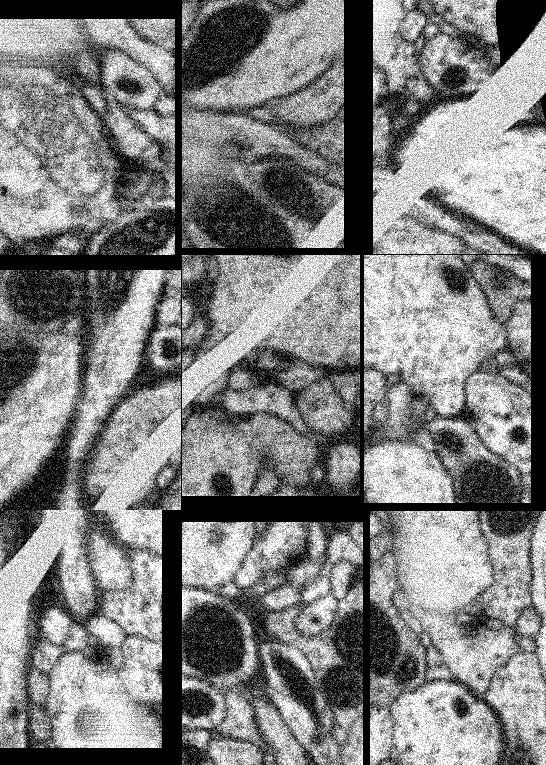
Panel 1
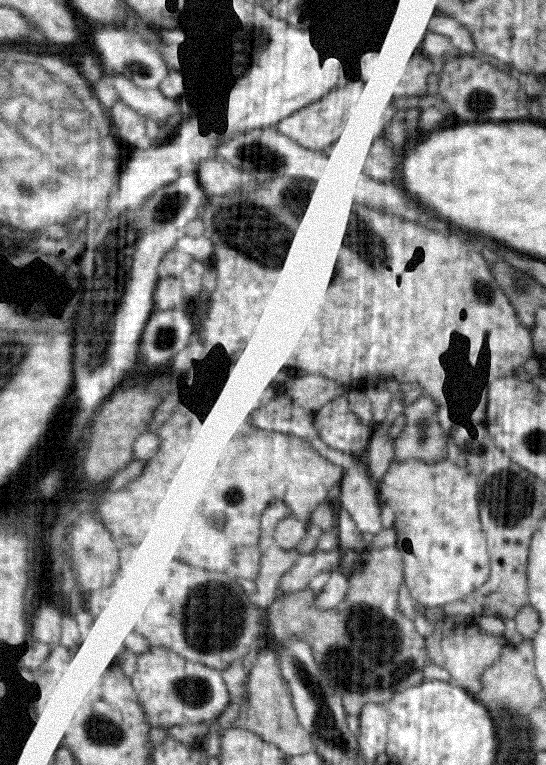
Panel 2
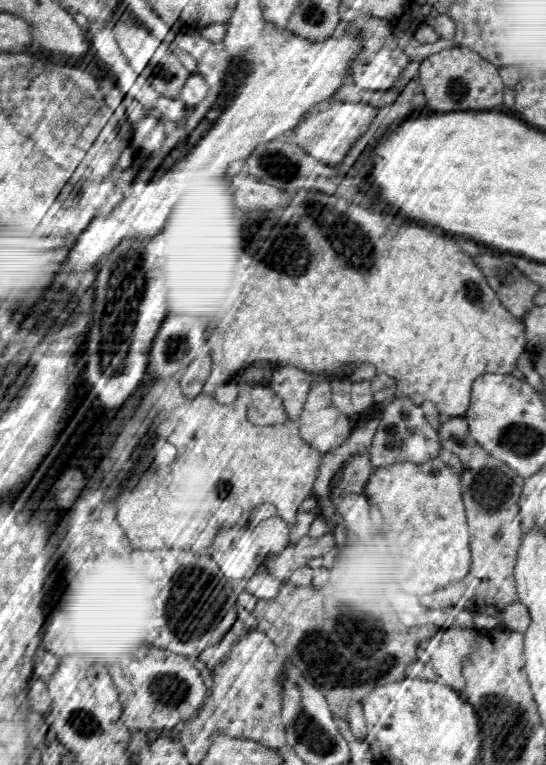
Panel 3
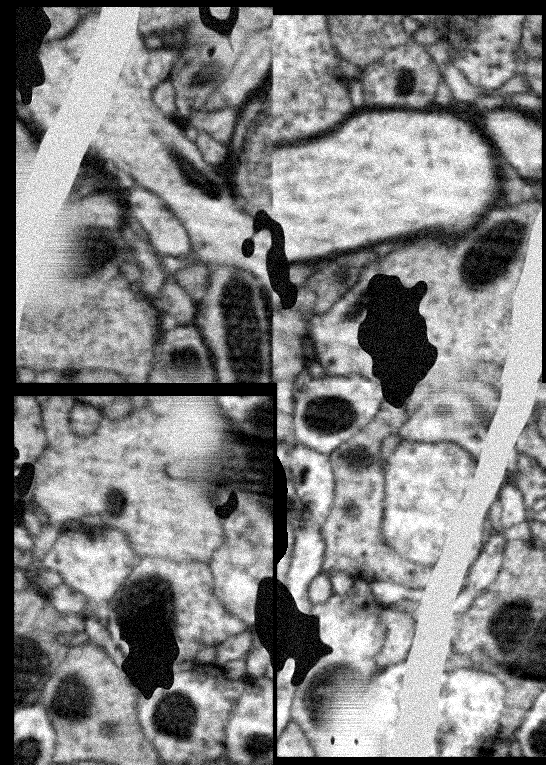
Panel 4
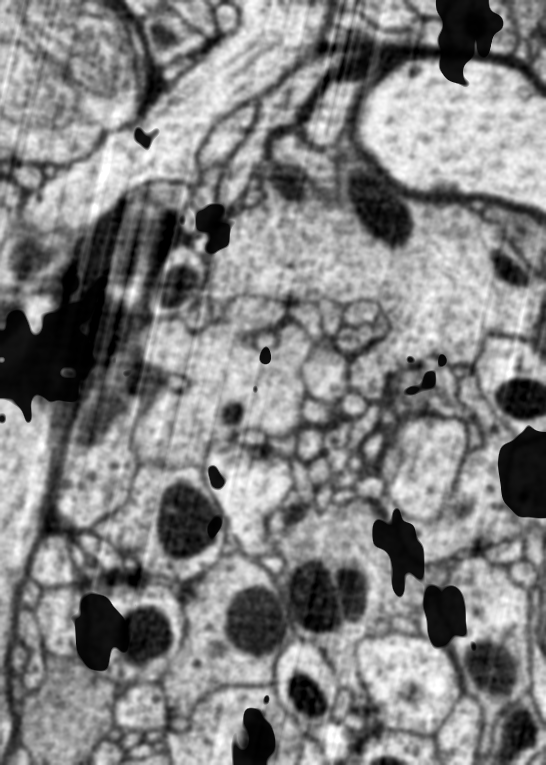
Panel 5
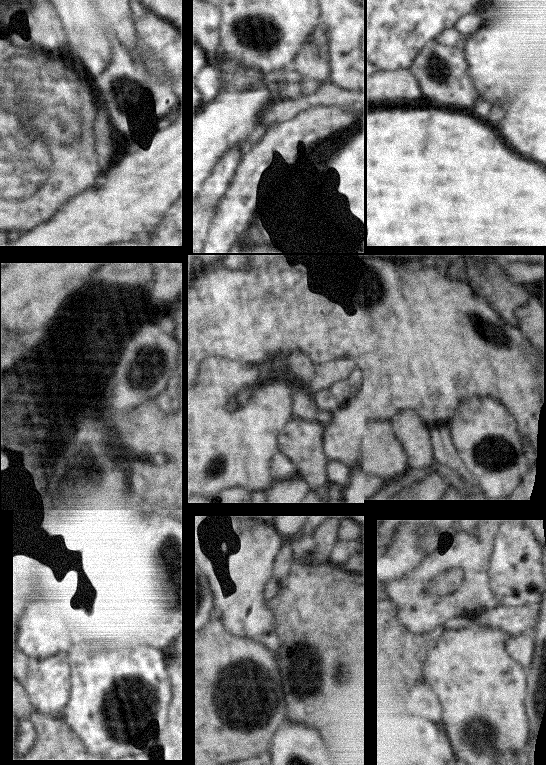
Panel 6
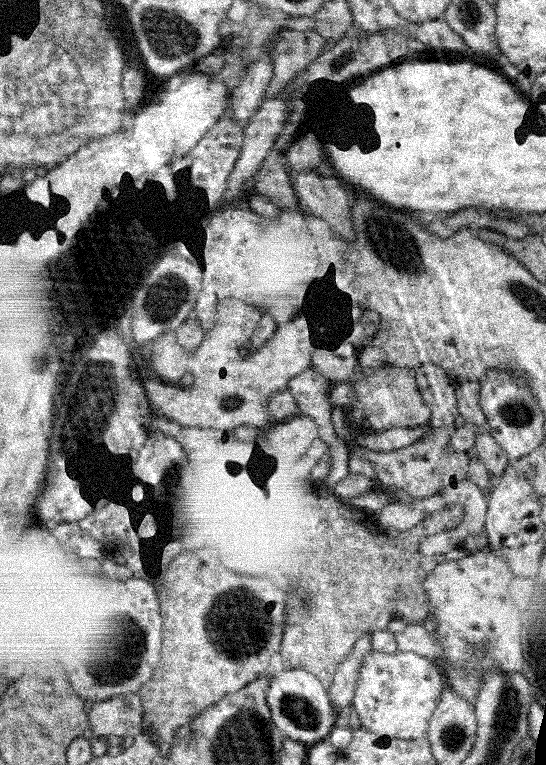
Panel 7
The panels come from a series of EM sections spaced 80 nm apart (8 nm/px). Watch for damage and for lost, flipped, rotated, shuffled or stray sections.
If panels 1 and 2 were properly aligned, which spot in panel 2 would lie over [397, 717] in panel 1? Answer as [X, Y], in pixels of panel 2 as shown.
[393, 709]

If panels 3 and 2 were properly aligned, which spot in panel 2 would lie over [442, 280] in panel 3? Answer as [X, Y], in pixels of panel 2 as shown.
[461, 289]

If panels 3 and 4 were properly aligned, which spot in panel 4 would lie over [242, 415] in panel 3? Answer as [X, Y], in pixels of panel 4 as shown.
[106, 429]

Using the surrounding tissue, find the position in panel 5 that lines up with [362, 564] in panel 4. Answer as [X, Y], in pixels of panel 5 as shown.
[474, 540]

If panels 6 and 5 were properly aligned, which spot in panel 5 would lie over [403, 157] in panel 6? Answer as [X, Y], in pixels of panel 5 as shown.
[435, 104]

